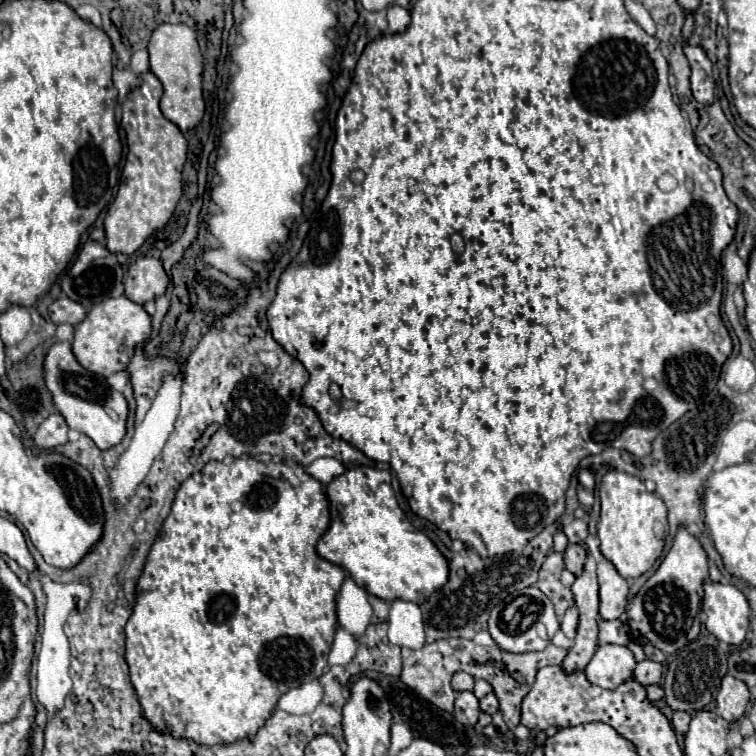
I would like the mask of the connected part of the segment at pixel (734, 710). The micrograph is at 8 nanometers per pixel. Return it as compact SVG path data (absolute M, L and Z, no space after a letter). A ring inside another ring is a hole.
M726 674L716 694L716 714L722 716L726 722L734 722L746 714L748 706L750 706L748 686L742 680Z

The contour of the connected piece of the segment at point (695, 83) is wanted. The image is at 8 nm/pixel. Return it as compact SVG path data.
M684 40L684 54L690 62L690 68L692 68L692 76L690 76L690 84L692 84L692 94L694 98L708 106L712 104L714 100L714 64L710 62L710 58L706 56L704 48L698 46L698 44L690 44L688 40Z

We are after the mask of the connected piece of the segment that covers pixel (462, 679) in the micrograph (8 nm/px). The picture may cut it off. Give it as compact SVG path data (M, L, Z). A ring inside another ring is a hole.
M456 672L454 678L452 678L452 688L456 692L462 692L462 690L472 690L474 688L474 678L466 672Z

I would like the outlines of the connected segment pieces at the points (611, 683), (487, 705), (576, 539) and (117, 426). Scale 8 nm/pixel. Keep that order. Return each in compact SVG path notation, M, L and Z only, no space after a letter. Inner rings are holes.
M600 644L586 666L586 676L592 684L600 688L616 688L636 668L634 654L626 646Z
M488 694L488 696L480 698L480 710L486 712L486 714L490 714L490 716L496 714L498 712L498 700L496 700L496 696Z
M570 518L562 524L562 532L566 534L568 542L574 542L574 544L584 544L586 536L588 536L588 524L584 520L578 520L578 518Z
M56 342L50 346L44 358L44 382L52 394L54 408L64 416L66 424L90 436L98 448L112 448L124 438L128 418L128 404L124 396L108 388L102 376L90 374L86 368L82 368L72 354L70 342Z

